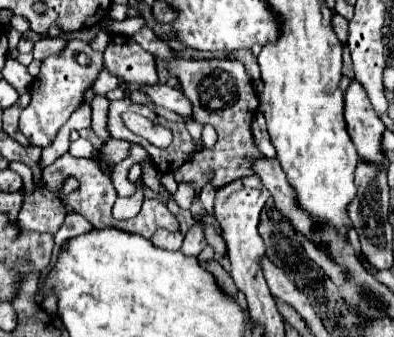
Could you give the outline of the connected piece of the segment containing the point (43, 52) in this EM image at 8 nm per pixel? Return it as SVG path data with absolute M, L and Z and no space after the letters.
M47 37L47 39L41 39L33 47L33 57L35 57L35 60L43 61L43 59L51 54L63 51L65 45L67 45L67 41L63 37Z

